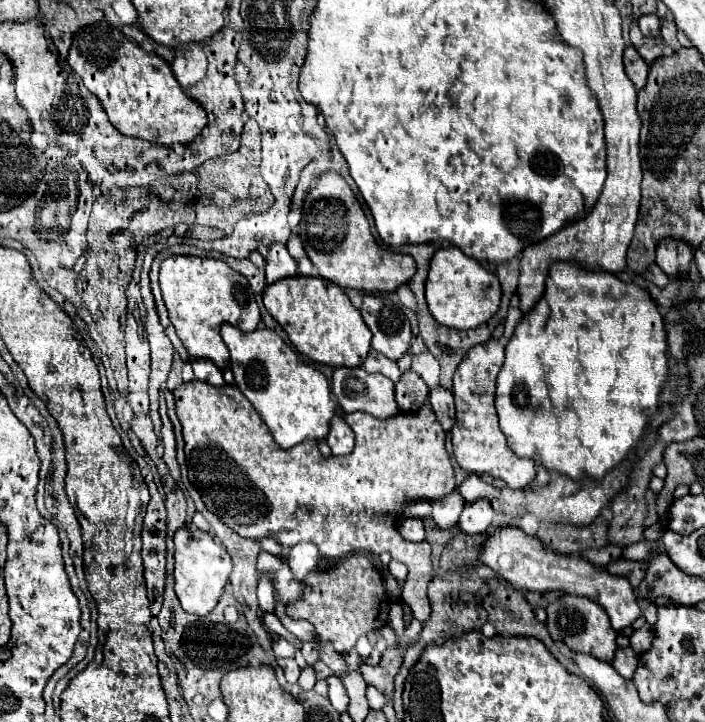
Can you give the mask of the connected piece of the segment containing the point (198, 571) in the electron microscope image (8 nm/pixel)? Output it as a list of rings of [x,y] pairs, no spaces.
[[[188,526],[180,528],[174,536],[174,544],[176,544],[176,552],[174,552],[174,560],[176,560],[174,590],[176,590],[176,596],[186,612],[206,616],[218,604],[222,590],[228,582],[228,576],[232,570],[230,556],[222,544],[218,544],[208,532],[202,532],[198,528],[188,528]]]

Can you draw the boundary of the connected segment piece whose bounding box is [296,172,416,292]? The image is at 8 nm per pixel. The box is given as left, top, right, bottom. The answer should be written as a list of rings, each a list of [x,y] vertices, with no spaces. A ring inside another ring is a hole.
[[[324,172],[302,206],[302,220],[296,226],[304,242],[306,254],[316,266],[318,274],[332,280],[340,288],[354,288],[366,292],[394,292],[398,286],[410,282],[416,274],[416,262],[408,254],[396,254],[376,244],[360,202],[336,172]]]

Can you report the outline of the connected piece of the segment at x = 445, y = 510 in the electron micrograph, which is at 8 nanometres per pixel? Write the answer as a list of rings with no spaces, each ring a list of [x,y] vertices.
[[[452,492],[448,496],[442,496],[440,500],[430,500],[430,504],[432,504],[434,522],[442,530],[446,530],[446,528],[456,526],[458,518],[460,518],[460,512],[464,508],[464,498],[458,492]]]

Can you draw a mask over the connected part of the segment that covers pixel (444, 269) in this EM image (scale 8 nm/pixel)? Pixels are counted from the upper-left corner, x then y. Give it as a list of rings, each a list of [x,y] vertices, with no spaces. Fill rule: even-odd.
[[[456,246],[438,248],[434,252],[434,258],[430,262],[430,274],[426,280],[426,300],[438,324],[456,330],[476,328],[498,312],[500,296],[502,290],[498,276],[490,272],[486,266],[482,266],[476,258],[466,256]]]

